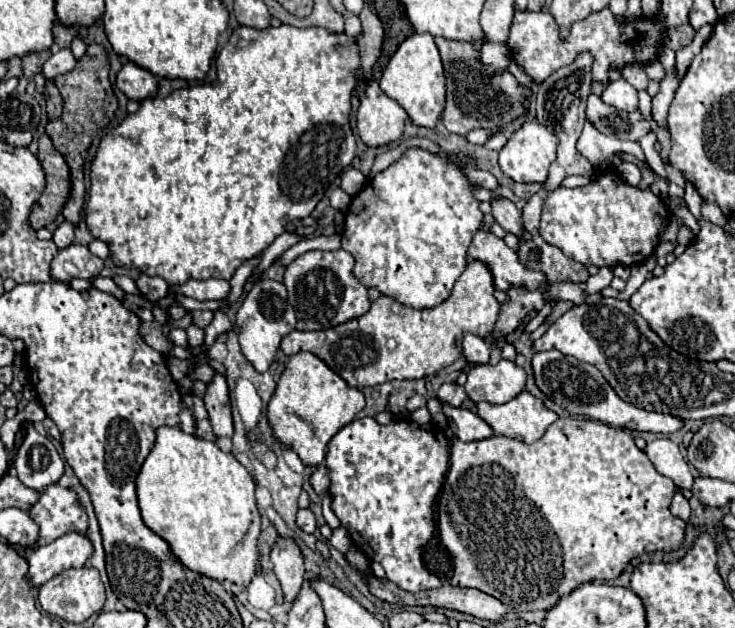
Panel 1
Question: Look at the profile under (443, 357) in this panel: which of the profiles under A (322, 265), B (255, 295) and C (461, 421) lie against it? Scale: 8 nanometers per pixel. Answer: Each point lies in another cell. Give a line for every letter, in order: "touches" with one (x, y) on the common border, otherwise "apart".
A: touches (338, 324)
B: touches (283, 338)
C: apart

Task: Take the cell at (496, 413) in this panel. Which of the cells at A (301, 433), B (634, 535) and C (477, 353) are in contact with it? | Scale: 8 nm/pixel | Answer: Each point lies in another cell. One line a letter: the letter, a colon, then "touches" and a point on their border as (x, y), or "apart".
A: apart
B: touches (522, 440)
C: apart

